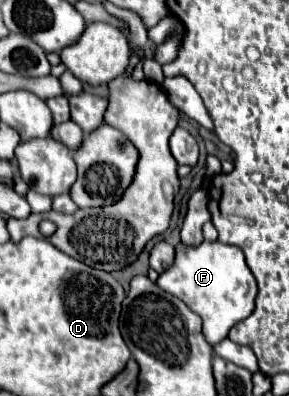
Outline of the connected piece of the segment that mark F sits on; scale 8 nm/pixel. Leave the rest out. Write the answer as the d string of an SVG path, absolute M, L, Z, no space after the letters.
M179 242L175 246L175 262L167 272L159 274L157 286L181 298L201 316L203 336L209 346L215 346L227 338L229 330L255 310L257 282L245 264L245 256L237 246L225 246L221 242L203 242L199 246Z

